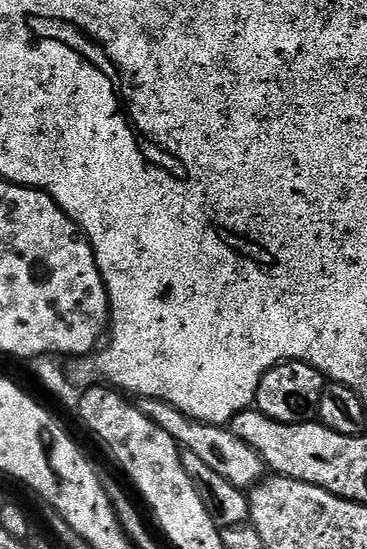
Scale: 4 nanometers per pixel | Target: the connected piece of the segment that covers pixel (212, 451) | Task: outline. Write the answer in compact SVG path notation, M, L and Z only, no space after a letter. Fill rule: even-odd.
M140 399L138 406L142 413L146 413L146 417L150 417L150 421L154 421L154 425L166 429L166 433L174 437L174 441L180 448L194 453L194 457L198 457L202 465L210 465L210 469L214 469L218 477L226 477L230 485L241 489L251 489L265 478L264 459L257 451L250 449L250 445L246 445L246 441L239 439L227 426L191 419L189 415L182 413L182 409L174 409L174 405L166 401Z

